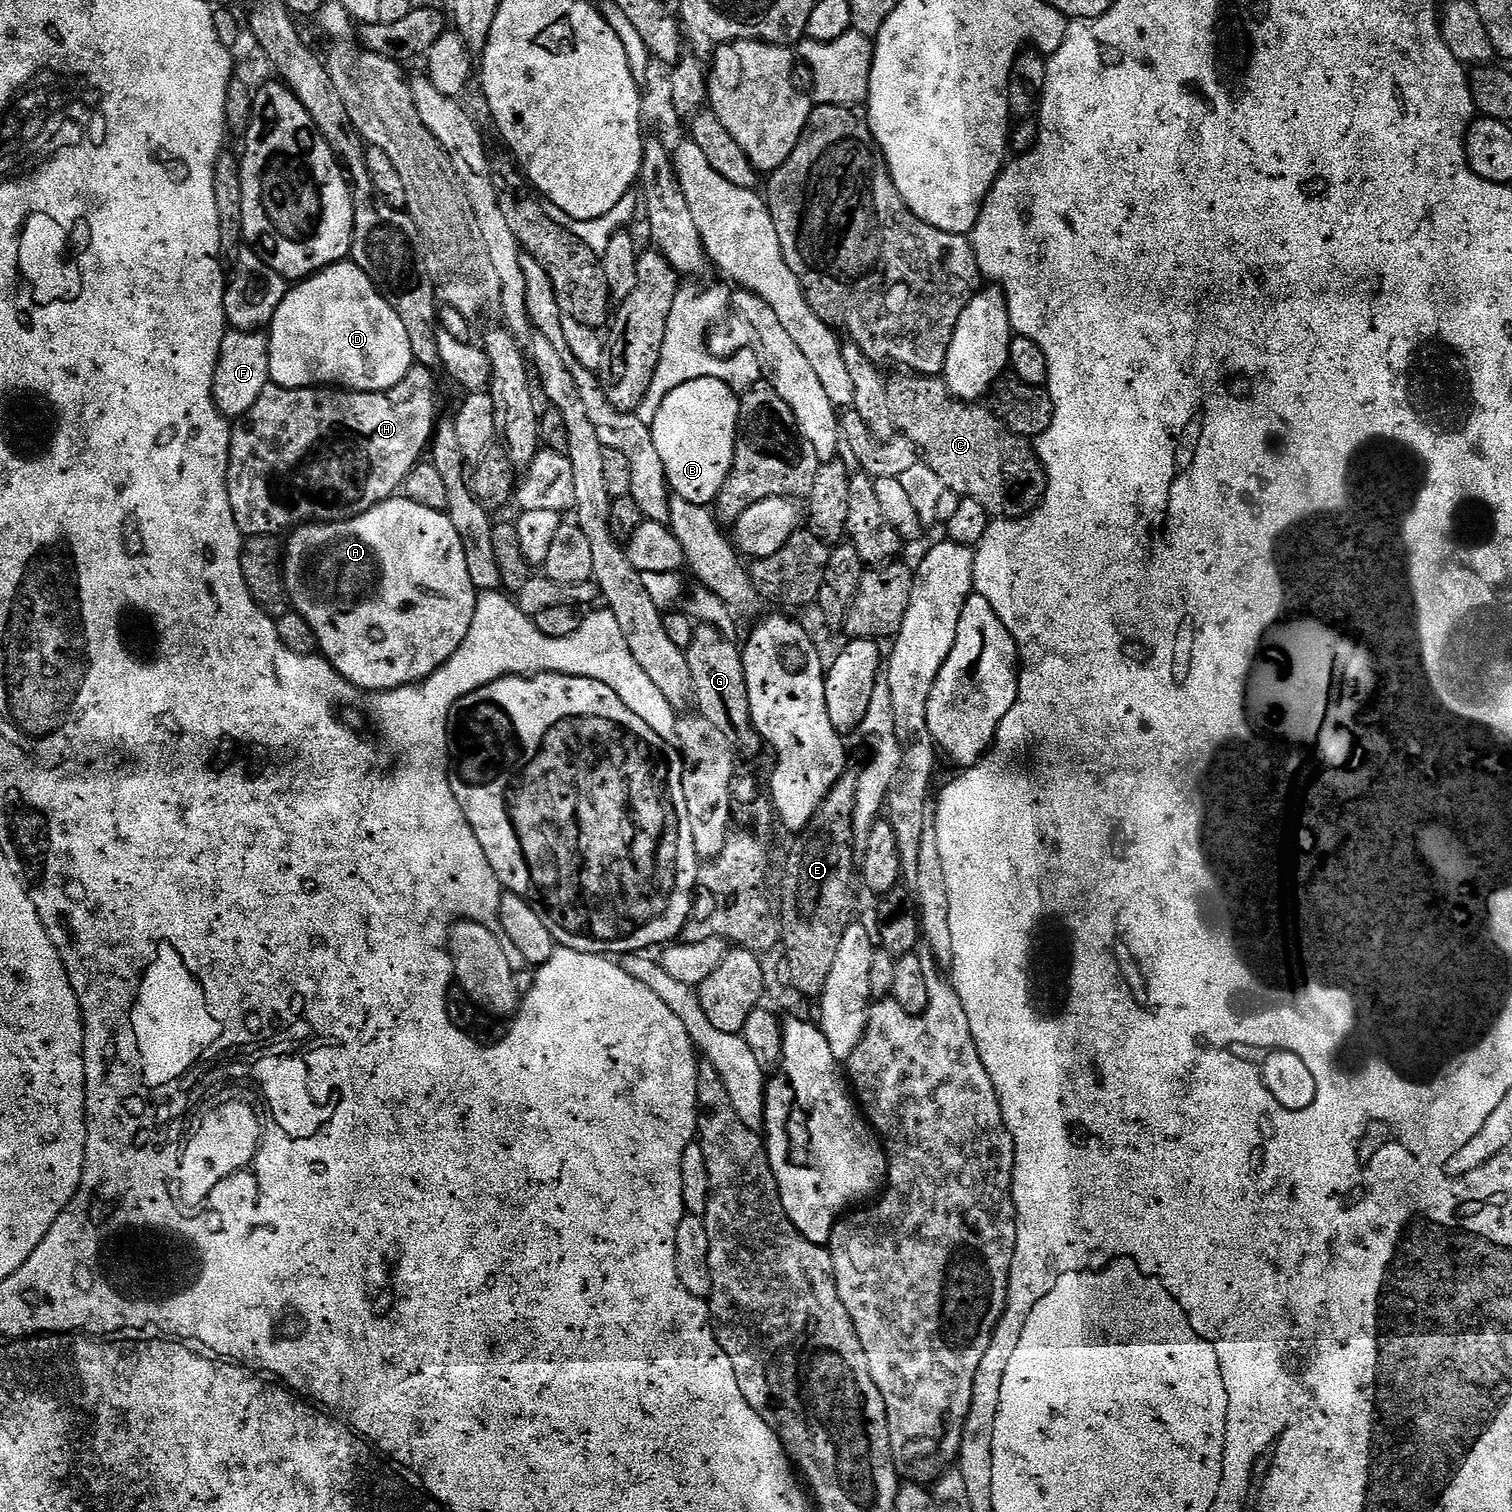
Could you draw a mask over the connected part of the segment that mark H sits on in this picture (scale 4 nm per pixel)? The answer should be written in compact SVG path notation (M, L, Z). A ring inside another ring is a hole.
M414 364L410 371L407 372L406 377L402 378L402 381L398 382L397 386L391 387L390 390L384 392L350 392L347 390L341 390L331 386L317 386L314 388L280 388L278 385L269 383L266 390L262 390L262 394L258 394L258 402L254 402L254 406L250 410L246 410L244 416L239 417L238 422L232 424L232 433L230 434L230 450L228 451L228 493L230 494L230 510L234 514L234 522L238 522L238 530L245 537L249 536L276 536L279 533L279 528L285 528L285 530L291 530L302 524L310 524L313 522L319 522L321 524L333 524L339 520L349 520L355 516L360 516L366 510L370 510L376 504L380 504L384 500L391 500L401 491L402 485L405 480L406 474L413 468L413 466L423 457L422 452L427 451L429 444L431 443L432 433L435 431L436 418L436 392L434 384L435 373L425 367L424 365Z

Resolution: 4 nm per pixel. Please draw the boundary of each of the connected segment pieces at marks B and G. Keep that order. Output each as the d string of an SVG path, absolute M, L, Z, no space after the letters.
M698 378L670 390L658 406L658 414L650 425L652 441L658 450L658 458L662 458L662 466L666 470L669 489L686 502L711 505L716 495L722 490L726 478L734 462L736 449L736 419L740 417L740 401L731 386L718 378Z
M711 622L695 629L692 640L686 649L690 678L692 679L692 695L697 704L699 715L704 716L731 741L733 749L744 760L757 757L763 749L761 736L752 725L750 702L746 694L746 678L744 677L744 658L738 644L727 640L721 629Z

